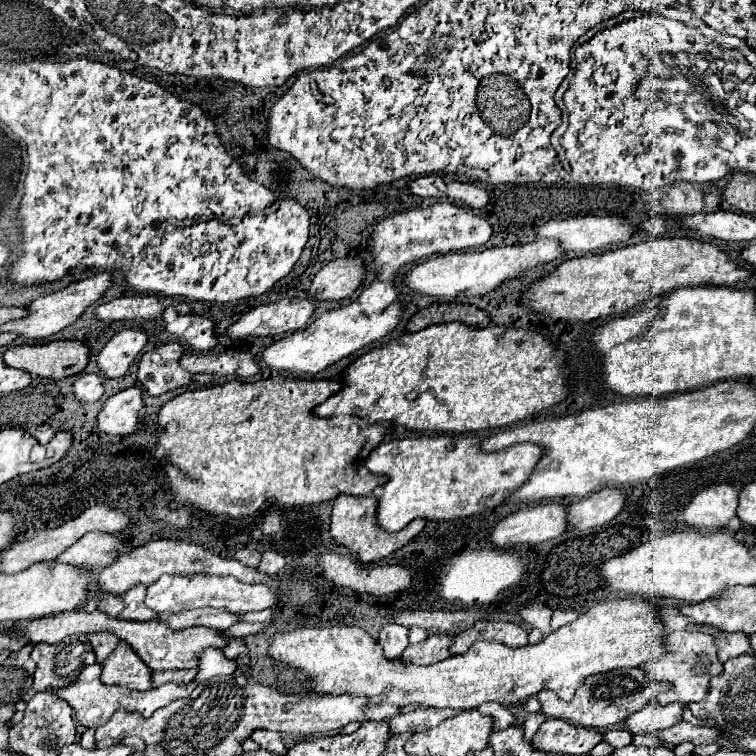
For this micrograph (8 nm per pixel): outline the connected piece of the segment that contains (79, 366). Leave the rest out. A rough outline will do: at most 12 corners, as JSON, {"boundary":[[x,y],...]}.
{"boundary":[[84,341],[18,345],[8,367],[38,377],[80,375],[90,359]]}

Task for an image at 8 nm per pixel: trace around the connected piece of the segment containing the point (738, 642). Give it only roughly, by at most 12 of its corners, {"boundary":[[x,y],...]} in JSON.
{"boundary":[[718,633],[722,663],[750,651],[744,633]]}

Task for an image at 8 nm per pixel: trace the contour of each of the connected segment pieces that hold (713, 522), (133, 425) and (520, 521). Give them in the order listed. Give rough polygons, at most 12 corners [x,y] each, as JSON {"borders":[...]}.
{"borders":[[[728,483],[696,493],[682,515],[690,527],[720,531],[736,515]],[[142,389],[112,395],[98,429],[130,435],[142,429]],[[546,503],[498,521],[500,549],[536,545],[566,531],[566,507]]]}

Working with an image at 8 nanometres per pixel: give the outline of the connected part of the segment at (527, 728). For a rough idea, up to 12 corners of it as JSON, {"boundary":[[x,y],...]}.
{"boundary":[[530,713],[526,717],[524,735],[532,739],[546,717],[542,713]]}

